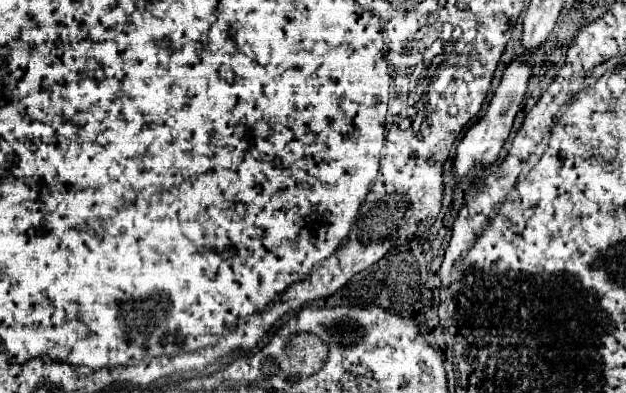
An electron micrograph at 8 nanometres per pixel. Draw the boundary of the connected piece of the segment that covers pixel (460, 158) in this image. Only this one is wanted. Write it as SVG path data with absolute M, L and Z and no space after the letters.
M529 53L513 59L507 65L507 69L505 69L505 73L501 77L501 83L495 89L493 99L489 101L487 113L467 131L467 135L463 137L463 141L457 147L457 157L455 157L455 167L453 167L457 179L465 177L475 165L481 165L481 167L491 165L497 159L505 139L509 137L509 131L513 127L513 119L515 119L515 115L517 115L519 107L521 107L521 101L523 101L523 97L527 93L527 83L531 79L531 75L533 73L531 73L531 57L529 57Z

